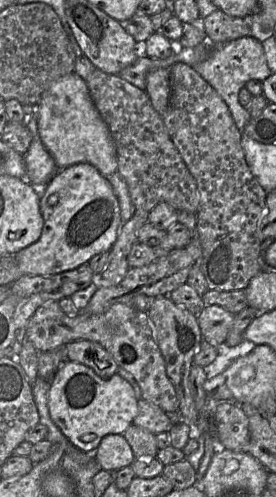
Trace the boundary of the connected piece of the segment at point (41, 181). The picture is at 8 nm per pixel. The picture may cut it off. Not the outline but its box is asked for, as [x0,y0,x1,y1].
[24,114,58,188]

